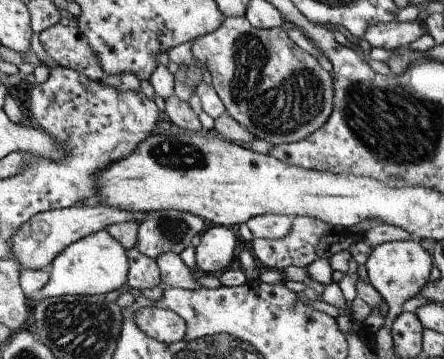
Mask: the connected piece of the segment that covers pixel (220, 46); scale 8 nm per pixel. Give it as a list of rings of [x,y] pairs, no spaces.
[[[225,17],[217,30],[195,40],[191,50],[213,77],[212,86],[221,98],[226,113],[249,130],[255,140],[265,140],[274,146],[301,142],[321,129],[331,115],[335,96],[331,74],[289,38],[286,26],[265,30],[253,27],[247,18]]]

